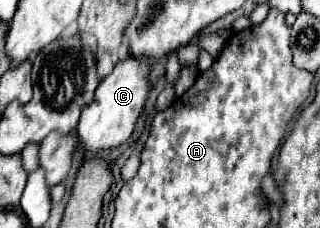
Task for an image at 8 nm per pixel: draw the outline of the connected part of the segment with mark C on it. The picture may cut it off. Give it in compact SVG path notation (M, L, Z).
M128 57L126 61L118 61L114 65L112 73L100 81L92 103L88 103L82 109L76 133L84 149L90 149L90 151L112 149L122 145L132 135L136 119L142 113L150 93L148 77L150 77L148 61L136 61L136 57Z

